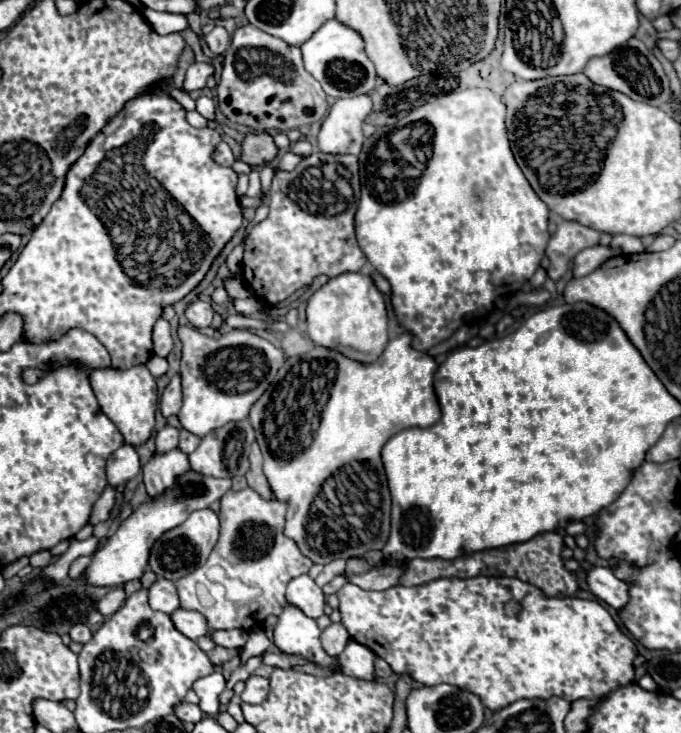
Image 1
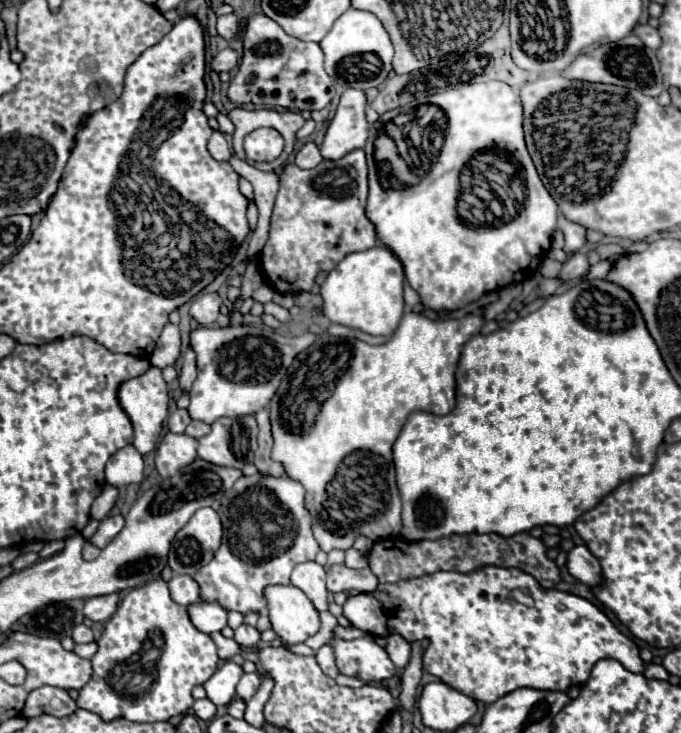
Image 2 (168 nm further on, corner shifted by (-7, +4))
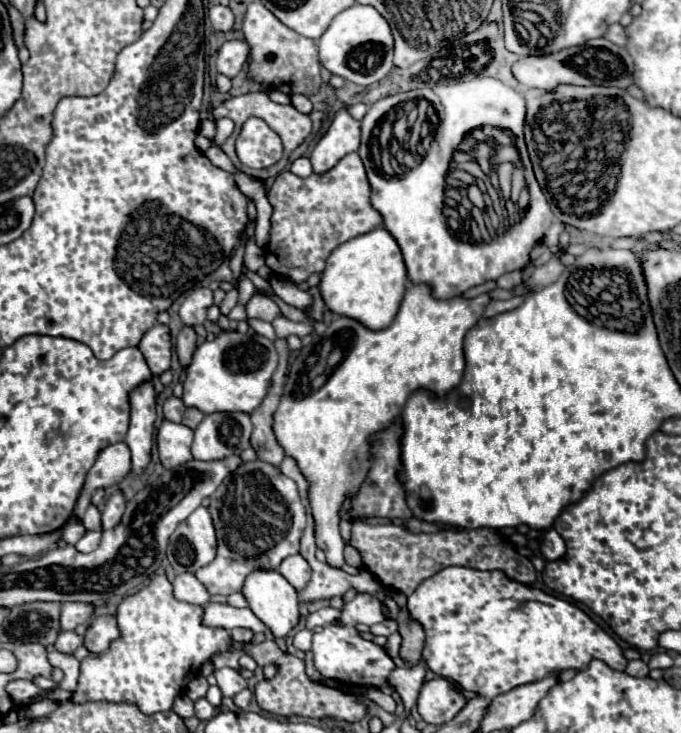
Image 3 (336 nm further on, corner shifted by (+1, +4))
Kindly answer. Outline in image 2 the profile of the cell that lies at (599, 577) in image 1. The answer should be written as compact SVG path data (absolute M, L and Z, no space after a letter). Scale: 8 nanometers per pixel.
M575 547L569 551L567 569L575 579L579 579L581 583L585 583L589 587L603 583L601 565L599 565L597 557L587 547Z

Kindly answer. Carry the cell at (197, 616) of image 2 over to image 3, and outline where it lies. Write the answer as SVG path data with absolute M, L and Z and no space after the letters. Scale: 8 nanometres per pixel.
M207 603L205 607L205 615L203 615L203 623L211 625L211 627L223 627L227 631L235 629L235 627L245 627L251 629L253 633L263 633L265 625L253 615L253 611L249 607L245 609L237 609L231 605L221 605L221 603Z

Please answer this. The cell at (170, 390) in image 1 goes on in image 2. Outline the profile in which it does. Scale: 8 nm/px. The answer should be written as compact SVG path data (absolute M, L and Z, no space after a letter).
M187 349L185 353L185 359L183 359L183 367L181 367L181 373L179 373L179 385L183 391L189 391L193 381L197 377L197 369L195 369L195 353L191 349Z

